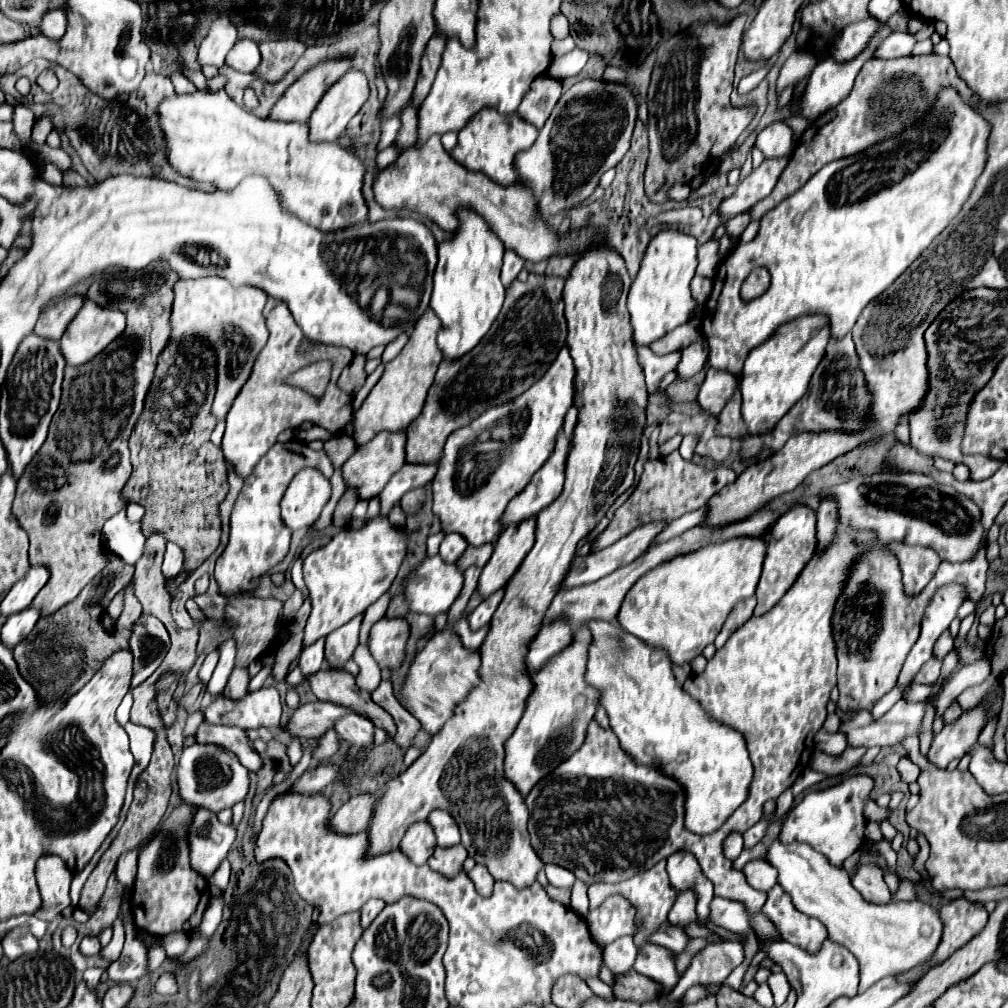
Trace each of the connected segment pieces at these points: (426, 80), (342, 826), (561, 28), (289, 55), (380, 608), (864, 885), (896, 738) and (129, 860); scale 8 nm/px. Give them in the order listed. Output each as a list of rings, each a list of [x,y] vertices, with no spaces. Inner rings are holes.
[[[434,35],[428,45],[426,45],[426,51],[422,55],[422,63],[420,63],[420,75],[418,75],[418,83],[414,87],[414,93],[412,93],[412,105],[420,105],[424,101],[424,97],[428,95],[432,83],[434,83],[434,77],[436,77],[436,71],[440,67],[440,57],[444,53],[444,45],[446,45],[446,39],[442,35]]]
[[[356,795],[356,797],[352,797],[330,817],[328,829],[334,829],[334,833],[364,831],[370,823],[376,801],[378,801],[376,795]]]
[[[556,13],[556,17],[552,17],[552,25],[550,25],[552,36],[556,39],[564,39],[570,35],[570,25],[568,19],[562,13]]]
[[[278,39],[278,41],[268,41],[260,45],[262,53],[262,63],[256,69],[264,81],[280,81],[286,71],[294,67],[294,63],[300,59],[300,55],[306,51],[306,45],[296,41],[296,39]]]
[[[388,590],[365,611],[359,633],[359,642],[361,644],[368,646],[368,635],[370,629],[376,621],[385,616],[390,600],[390,591]]]
[[[868,863],[868,865],[860,865],[856,875],[852,877],[852,885],[856,891],[860,891],[860,895],[868,901],[868,903],[876,903],[876,905],[884,905],[888,901],[892,901],[890,891],[884,883],[882,877],[882,869]]]
[[[900,699],[888,713],[884,713],[880,719],[872,719],[872,715],[868,711],[860,711],[860,713],[854,713],[848,721],[842,723],[840,731],[844,731],[848,735],[848,743],[850,745],[864,745],[864,747],[874,747],[874,745],[880,745],[880,747],[890,747],[890,745],[898,745],[902,743],[906,737],[920,737],[922,735],[922,719],[924,719],[924,713],[926,713],[926,707],[928,707],[928,699],[924,701],[906,701],[906,699]]]
[[[132,849],[128,853],[124,853],[118,859],[116,865],[116,879],[124,889],[130,889],[134,885],[136,879],[136,859],[138,859],[138,849]]]

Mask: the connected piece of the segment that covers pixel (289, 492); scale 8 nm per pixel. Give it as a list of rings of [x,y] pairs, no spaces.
[[[318,469],[296,473],[282,497],[282,521],[292,529],[314,525],[332,493],[330,479]]]

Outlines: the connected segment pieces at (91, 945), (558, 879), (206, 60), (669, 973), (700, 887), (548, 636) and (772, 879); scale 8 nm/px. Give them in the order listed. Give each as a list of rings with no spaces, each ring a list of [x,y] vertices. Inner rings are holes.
[[[86,935],[80,943],[80,953],[82,955],[98,955],[100,949],[102,949],[102,945],[100,945],[100,939],[96,935]]]
[[[546,865],[546,877],[550,881],[550,885],[554,887],[560,887],[560,889],[572,889],[574,887],[574,873],[570,873],[568,869],[560,867],[560,865]]]
[[[214,21],[210,33],[204,37],[198,49],[198,61],[202,65],[222,67],[226,61],[228,51],[236,43],[236,29],[228,21]]]
[[[652,943],[640,947],[640,955],[634,963],[634,971],[654,979],[660,985],[668,985],[668,989],[674,989],[680,979],[676,977],[676,961],[672,961],[672,951]]]
[[[672,853],[672,857],[668,857],[668,875],[676,891],[684,891],[684,889],[696,891],[698,923],[706,925],[710,915],[710,901],[714,897],[714,887],[700,873],[700,865],[696,865],[696,857],[692,857],[692,853]]]
[[[556,621],[552,625],[540,629],[540,633],[528,645],[526,669],[528,669],[530,677],[534,677],[538,673],[538,669],[542,669],[556,653],[560,653],[560,649],[570,645],[572,637],[574,637],[574,633],[564,621]]]
[[[752,859],[744,865],[744,873],[748,877],[748,883],[758,891],[768,891],[778,883],[778,873],[768,865],[764,859]]]

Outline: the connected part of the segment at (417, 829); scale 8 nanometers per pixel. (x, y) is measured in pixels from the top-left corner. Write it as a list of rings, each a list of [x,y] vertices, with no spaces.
[[[426,821],[410,825],[402,843],[400,843],[400,851],[414,865],[424,865],[428,861],[428,857],[432,855],[434,847],[436,847],[436,837],[434,837],[432,827]]]

